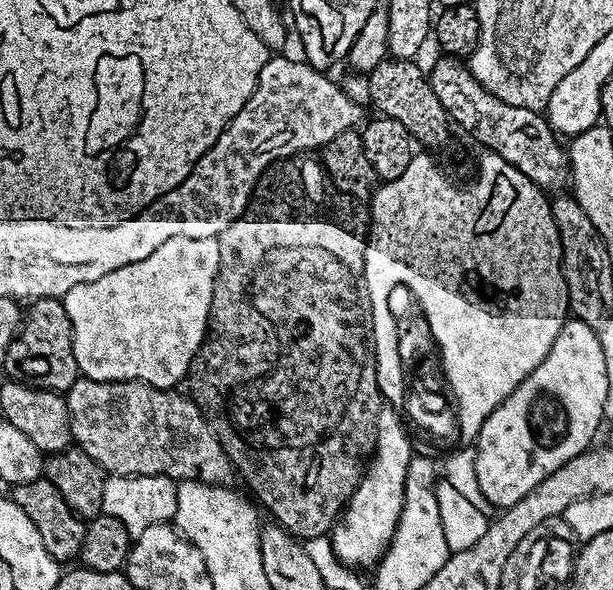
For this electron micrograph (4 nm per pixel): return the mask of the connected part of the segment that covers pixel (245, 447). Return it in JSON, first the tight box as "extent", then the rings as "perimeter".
{"extent":[185,155,385,539],"perimeter":[[[296,155],[274,161],[259,176],[255,191],[246,213],[238,217],[219,238],[219,271],[216,274],[211,300],[211,319],[207,326],[207,335],[203,344],[195,352],[185,378],[186,396],[199,408],[209,427],[217,435],[225,455],[230,459],[234,472],[243,476],[243,481],[255,492],[254,500],[264,510],[272,513],[274,520],[282,525],[296,539],[327,537],[334,524],[339,520],[347,500],[355,494],[360,479],[374,454],[377,419],[385,408],[383,392],[377,383],[375,366],[375,343],[335,343],[335,319],[323,319],[323,309],[317,309],[317,281],[303,281],[303,259],[301,249],[321,249],[337,259],[341,265],[365,265],[365,247],[369,232],[369,209],[366,204],[355,201],[349,195],[329,187],[327,174],[322,164],[311,155]]]}

